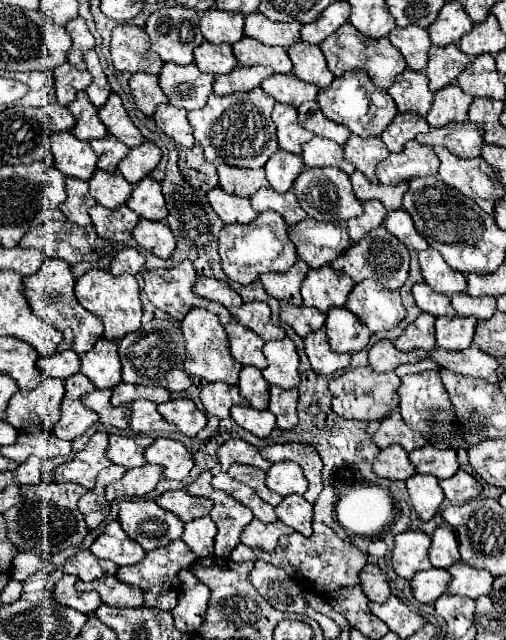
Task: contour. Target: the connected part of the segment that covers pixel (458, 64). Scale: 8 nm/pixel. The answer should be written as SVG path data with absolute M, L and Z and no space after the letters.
M431 45L429 61L425 67L425 75L429 77L429 89L437 91L437 89L443 89L445 85L455 83L459 73L469 63L471 63L471 57L465 55L457 45L445 45L445 47Z

